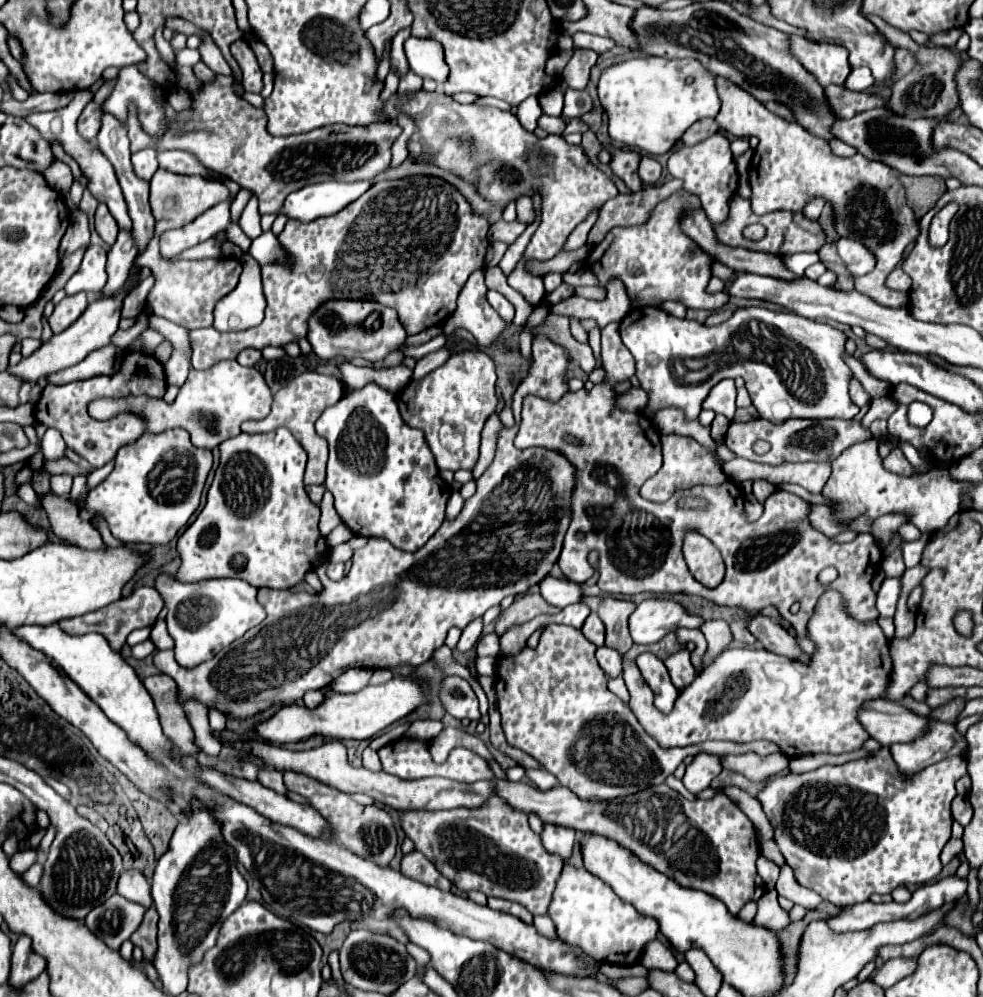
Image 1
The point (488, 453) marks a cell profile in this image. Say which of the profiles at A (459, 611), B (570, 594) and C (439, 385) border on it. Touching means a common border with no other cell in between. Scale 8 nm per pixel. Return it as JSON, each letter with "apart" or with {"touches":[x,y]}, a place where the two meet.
{"A":{"touches":[494,455]},"B":"apart","C":{"touches":[480,439]}}

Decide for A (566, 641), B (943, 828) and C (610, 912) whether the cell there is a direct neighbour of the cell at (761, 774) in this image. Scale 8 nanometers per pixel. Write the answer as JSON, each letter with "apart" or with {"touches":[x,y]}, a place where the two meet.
{"A":{"touches":[754,752]},"B":{"touches":[776,775]},"C":"apart"}

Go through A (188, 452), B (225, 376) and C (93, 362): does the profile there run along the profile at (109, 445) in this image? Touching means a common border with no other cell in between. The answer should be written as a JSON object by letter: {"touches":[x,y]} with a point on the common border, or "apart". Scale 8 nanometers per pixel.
{"A":{"touches":[128,443]},"B":{"touches":[122,411]},"C":{"touches":[91,376]}}

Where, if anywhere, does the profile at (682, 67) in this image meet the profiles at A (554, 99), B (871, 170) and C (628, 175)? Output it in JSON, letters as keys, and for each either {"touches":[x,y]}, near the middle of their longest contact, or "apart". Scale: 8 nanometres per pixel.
{"A":"apart","B":{"touches":[717,95]},"C":{"touches":[638,150]}}

